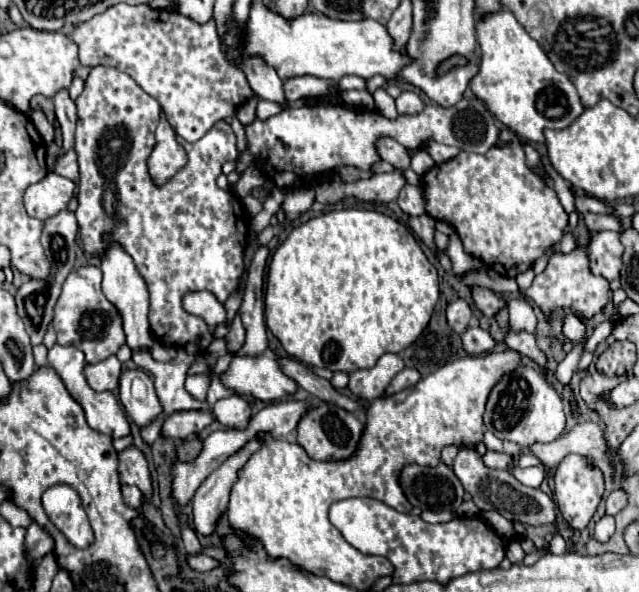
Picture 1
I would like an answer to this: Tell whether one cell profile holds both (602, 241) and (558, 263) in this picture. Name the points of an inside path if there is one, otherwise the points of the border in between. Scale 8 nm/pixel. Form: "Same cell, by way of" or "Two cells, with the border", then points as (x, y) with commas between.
Two cells, with the border (586, 246), (588, 248), (588, 251), (590, 252), (591, 270), (596, 275), (603, 276), (603, 278), (606, 278), (610, 283)

